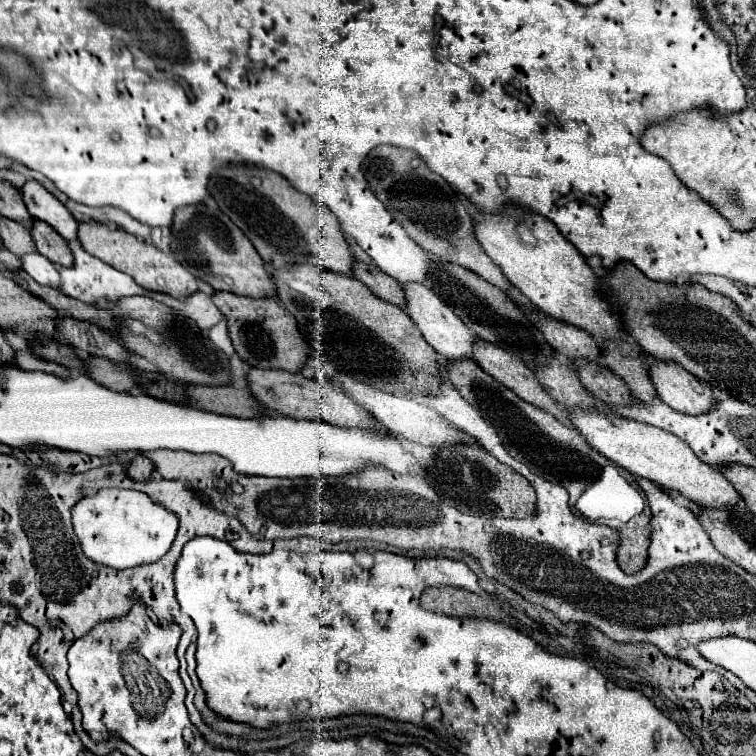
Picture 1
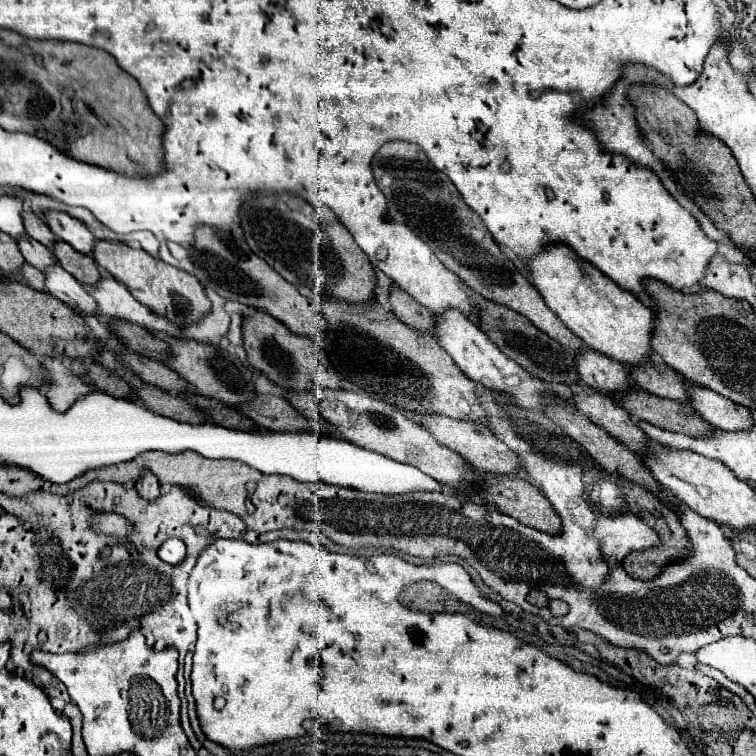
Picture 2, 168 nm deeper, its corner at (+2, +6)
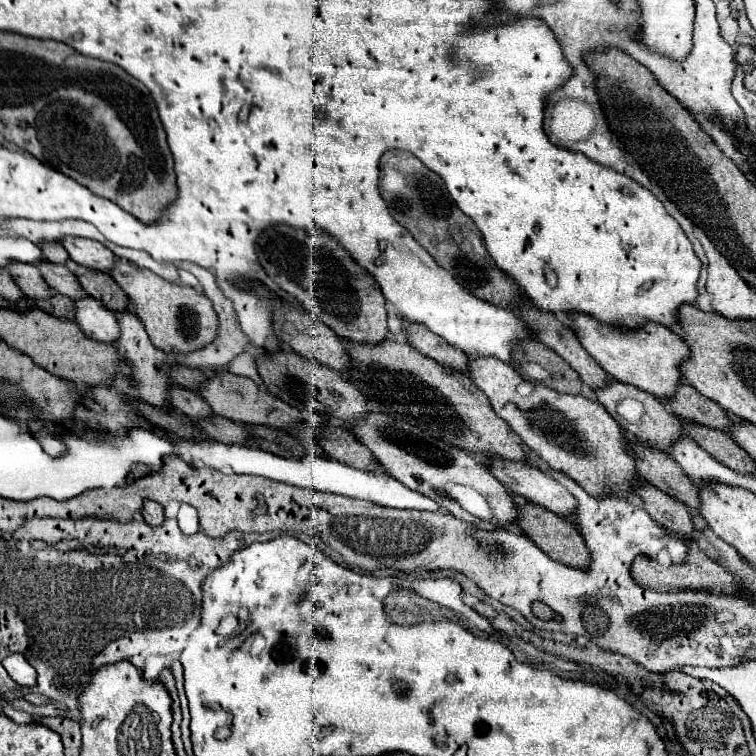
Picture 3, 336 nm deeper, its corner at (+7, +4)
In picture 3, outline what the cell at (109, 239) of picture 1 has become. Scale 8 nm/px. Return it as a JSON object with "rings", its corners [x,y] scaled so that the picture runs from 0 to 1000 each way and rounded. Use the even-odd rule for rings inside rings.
{"rings":[[[161,343],[151,345],[151,353],[146,356],[146,366],[159,377],[159,382],[175,398],[177,414],[190,427],[206,459],[217,464],[249,467],[265,462],[265,456],[272,456],[283,448],[283,440],[288,438],[288,419],[280,406],[280,398],[272,390],[259,388],[249,377],[230,377],[225,372],[217,372],[198,356],[188,356]]]}

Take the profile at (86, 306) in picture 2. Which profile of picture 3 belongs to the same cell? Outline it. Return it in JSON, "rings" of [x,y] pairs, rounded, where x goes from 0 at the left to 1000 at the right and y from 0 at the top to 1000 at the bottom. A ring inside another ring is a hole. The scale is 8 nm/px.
{"rings":[[[122,390],[98,396],[98,425],[116,446],[127,451],[148,454],[159,440],[156,425],[151,425],[151,414]]]}

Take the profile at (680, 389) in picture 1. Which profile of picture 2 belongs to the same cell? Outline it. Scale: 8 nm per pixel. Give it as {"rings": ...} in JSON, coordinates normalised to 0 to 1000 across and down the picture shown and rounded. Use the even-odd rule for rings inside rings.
{"rings":[[[914,512],[917,541],[940,562],[954,570],[991,570],[996,565],[996,549],[988,538],[975,536],[940,515]]]}

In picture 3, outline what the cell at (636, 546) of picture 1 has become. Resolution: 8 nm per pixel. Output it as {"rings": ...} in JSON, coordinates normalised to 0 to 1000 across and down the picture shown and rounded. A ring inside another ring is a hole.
{"rings":[[[897,710],[905,721],[910,721],[910,734],[905,739],[905,745],[889,745],[889,747],[873,747],[870,742],[865,739],[857,739],[857,737],[841,737],[833,747],[833,758],[836,758],[836,766],[852,776],[852,779],[860,779],[860,782],[897,782],[897,779],[937,779],[937,782],[944,782],[944,784],[966,784],[966,782],[974,782],[976,774],[974,774],[974,766],[966,763],[966,758],[960,758],[947,742],[942,742],[926,724],[918,713],[902,713]]]}

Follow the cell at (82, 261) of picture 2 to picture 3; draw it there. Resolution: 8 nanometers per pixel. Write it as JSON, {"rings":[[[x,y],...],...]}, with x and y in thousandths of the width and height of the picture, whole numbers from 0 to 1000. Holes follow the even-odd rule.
{"rings":[[[106,353],[101,358],[101,369],[106,374],[106,380],[122,390],[124,396],[135,398],[146,411],[156,411],[156,409],[167,409],[167,388],[151,374],[151,369],[143,361],[135,358],[119,358],[116,353]]]}

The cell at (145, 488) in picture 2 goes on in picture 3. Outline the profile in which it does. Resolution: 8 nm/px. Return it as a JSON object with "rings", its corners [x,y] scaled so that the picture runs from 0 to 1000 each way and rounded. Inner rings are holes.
{"rings":[[[190,660],[190,671],[188,671],[188,684],[193,692],[198,694],[212,694],[217,689],[217,676],[214,668],[198,660]]]}

